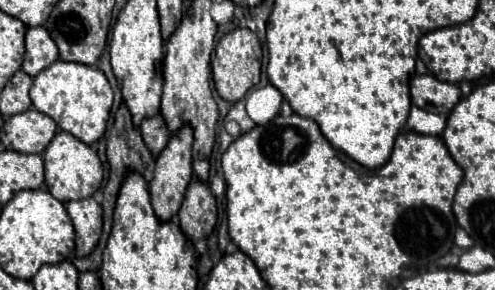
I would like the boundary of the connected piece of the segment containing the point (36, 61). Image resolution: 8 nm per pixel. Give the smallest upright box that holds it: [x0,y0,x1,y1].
[22,27,58,77]

